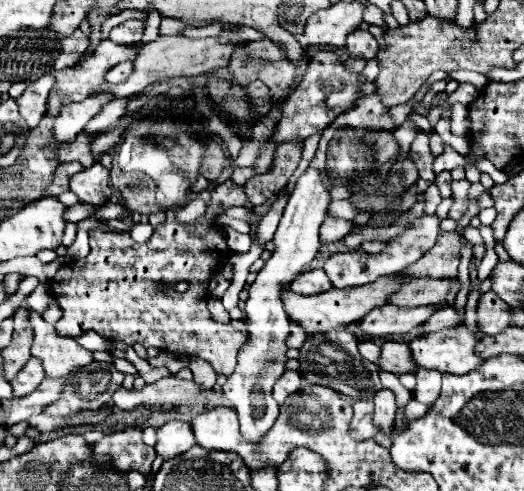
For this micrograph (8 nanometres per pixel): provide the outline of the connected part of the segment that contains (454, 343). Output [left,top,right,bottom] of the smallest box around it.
[410,324,484,374]

